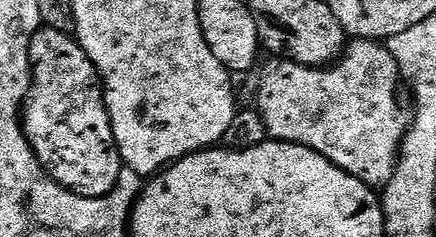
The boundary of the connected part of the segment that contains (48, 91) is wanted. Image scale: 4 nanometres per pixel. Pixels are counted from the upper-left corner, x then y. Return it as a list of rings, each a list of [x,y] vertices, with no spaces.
[[[39,28],[32,36],[30,68],[32,81],[30,97],[24,107],[24,129],[27,140],[34,148],[34,155],[38,157],[38,163],[54,181],[72,192],[83,194],[85,198],[102,198],[112,192],[114,185],[120,180],[124,163],[114,142],[110,113],[106,107],[98,70],[78,43],[77,37],[65,30]]]

